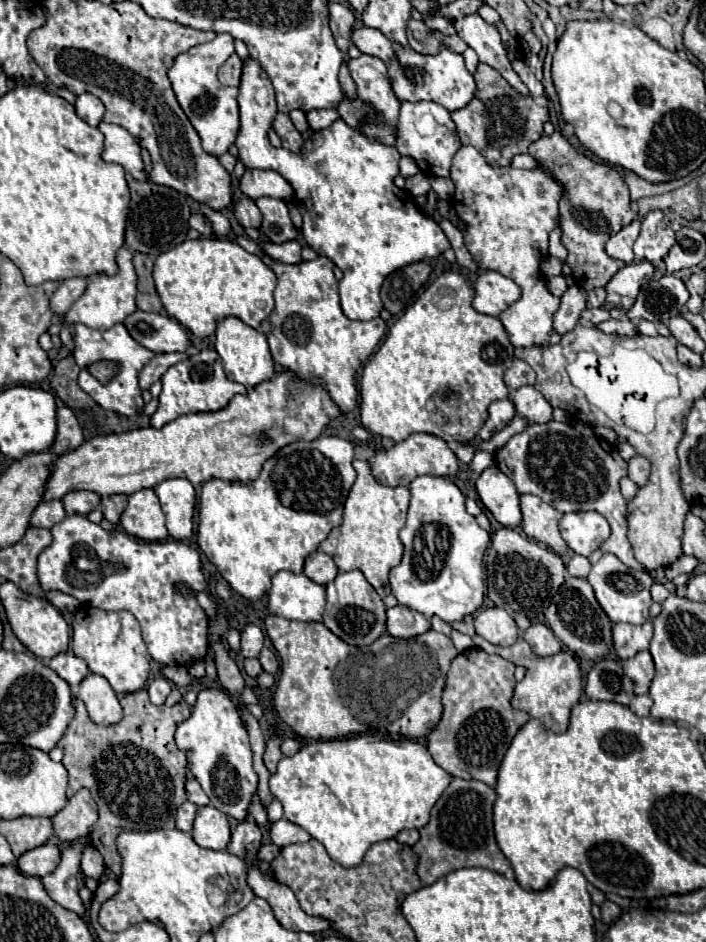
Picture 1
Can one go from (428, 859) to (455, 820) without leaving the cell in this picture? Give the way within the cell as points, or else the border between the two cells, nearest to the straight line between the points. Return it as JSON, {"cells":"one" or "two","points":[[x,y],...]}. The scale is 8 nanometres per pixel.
{"cells":"one","points":[[444,841]]}

